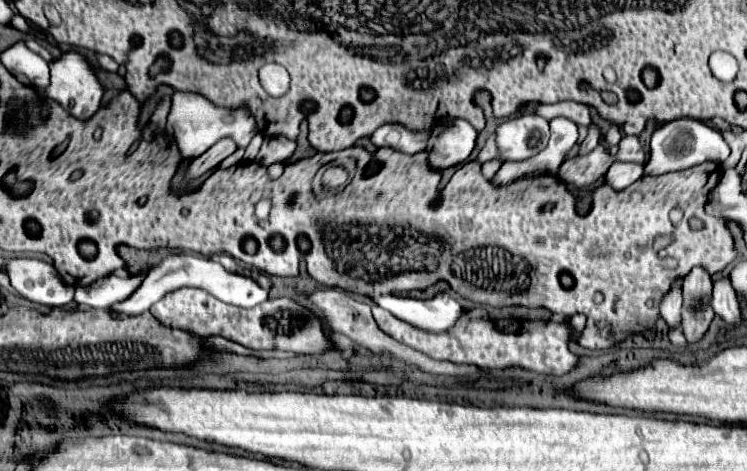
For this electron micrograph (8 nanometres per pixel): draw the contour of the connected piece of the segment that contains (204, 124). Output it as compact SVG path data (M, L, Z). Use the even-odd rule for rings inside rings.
M175 91L171 98L170 112L167 117L166 132L169 137L173 137L177 147L184 156L184 160L192 160L199 157L221 137L233 137L238 148L246 148L250 141L259 133L255 117L245 109L225 109L213 105L203 95L199 93L185 93L185 91Z

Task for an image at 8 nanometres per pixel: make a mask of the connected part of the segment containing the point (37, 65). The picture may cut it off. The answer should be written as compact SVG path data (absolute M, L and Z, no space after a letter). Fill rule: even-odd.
M23 41L11 45L9 49L3 51L1 63L9 71L17 71L17 73L23 73L25 77L29 77L33 85L46 88L50 83L49 63L38 54L33 53Z

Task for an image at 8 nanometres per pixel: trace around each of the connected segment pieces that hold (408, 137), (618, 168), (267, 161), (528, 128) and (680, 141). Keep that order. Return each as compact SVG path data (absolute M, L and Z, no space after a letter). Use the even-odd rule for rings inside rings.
M385 123L371 135L375 147L391 147L401 153L425 151L427 139L429 131L411 131L401 123Z
M615 161L605 175L605 183L609 183L613 189L625 189L631 183L635 183L641 175L643 175L643 165L641 163Z
M277 135L277 137L265 137L263 139L263 145L261 145L261 151L257 155L257 161L263 163L265 167L269 167L271 163L275 161L287 161L295 151L295 141L283 137L283 135Z
M521 115L499 121L495 145L505 161L523 161L545 149L549 141L547 119L539 115Z
M675 119L659 127L651 137L651 153L645 163L645 175L661 175L669 171L681 171L687 167L701 165L705 161L723 163L729 157L729 145L721 133L697 119Z

